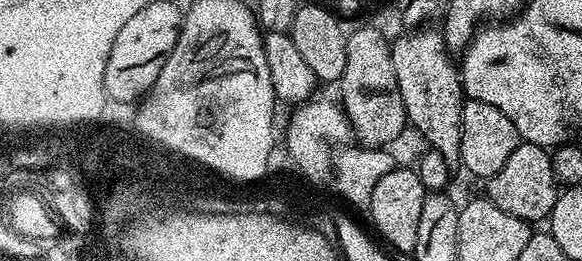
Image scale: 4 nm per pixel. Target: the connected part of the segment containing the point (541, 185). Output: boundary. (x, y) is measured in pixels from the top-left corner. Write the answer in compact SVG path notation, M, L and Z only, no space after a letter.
M524 142L518 143L511 158L503 162L503 170L499 170L499 174L488 177L487 184L487 199L490 202L499 206L499 210L507 210L507 214L526 222L544 221L552 212L559 195L559 181L553 170L552 155L537 144Z

